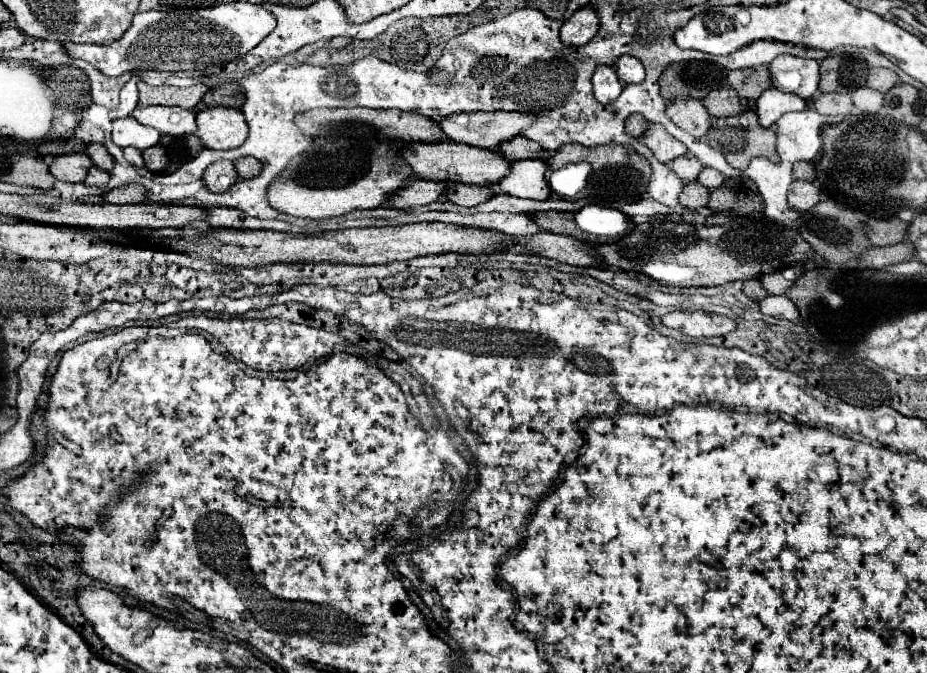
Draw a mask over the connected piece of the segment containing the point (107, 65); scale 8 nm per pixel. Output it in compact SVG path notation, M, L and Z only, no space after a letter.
M248 1L224 3L204 9L204 15L176 15L170 11L144 11L134 15L132 27L110 45L80 45L64 43L68 55L90 61L98 71L118 77L126 71L186 71L206 69L218 63L228 63L244 57L276 27L276 17L262 5Z

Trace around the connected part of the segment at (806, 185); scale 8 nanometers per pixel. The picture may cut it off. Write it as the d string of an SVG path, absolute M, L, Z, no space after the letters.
M794 181L788 189L788 203L796 211L808 211L820 201L820 189L810 181Z

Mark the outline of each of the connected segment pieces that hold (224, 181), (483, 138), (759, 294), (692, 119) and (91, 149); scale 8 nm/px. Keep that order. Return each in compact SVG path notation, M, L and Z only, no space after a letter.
M216 161L206 167L202 175L202 183L212 191L212 193L224 193L228 191L238 179L236 167L232 161Z
M454 113L444 117L438 125L442 133L454 141L482 149L494 149L502 141L508 141L522 133L524 127L532 123L530 115L522 113Z
M750 279L750 281L744 281L744 287L742 287L742 291L750 297L750 299L754 299L754 301L762 301L768 293L764 291L764 287L760 285L760 281L758 279Z
M674 99L666 105L666 115L694 137L702 137L710 129L710 115L698 99Z
M90 143L88 149L86 149L86 153L88 153L88 157L94 161L96 167L100 167L100 169L104 169L104 171L112 171L114 159L112 159L112 155L106 151L104 145L100 145L100 143Z

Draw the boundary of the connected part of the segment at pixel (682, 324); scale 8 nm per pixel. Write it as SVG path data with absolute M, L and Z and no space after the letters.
M674 311L664 315L662 323L670 329L682 331L688 337L720 337L736 329L736 323L730 317L704 313L704 311L694 311L694 313Z

